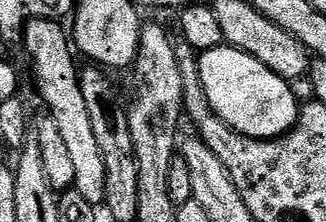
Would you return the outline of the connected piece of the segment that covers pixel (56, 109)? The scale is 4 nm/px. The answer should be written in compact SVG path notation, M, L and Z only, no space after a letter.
M33 18L24 26L23 47L33 63L33 76L37 79L37 88L45 99L48 115L55 118L59 131L67 145L71 163L75 170L73 188L87 202L94 206L105 202L105 171L103 154L99 151L99 142L95 139L95 130L91 127L91 114L87 114L87 102L83 98L79 64L73 61L74 49L71 47L71 36L61 29L60 23L51 20Z

